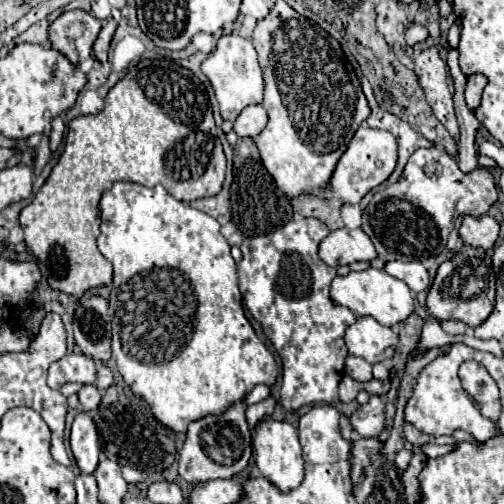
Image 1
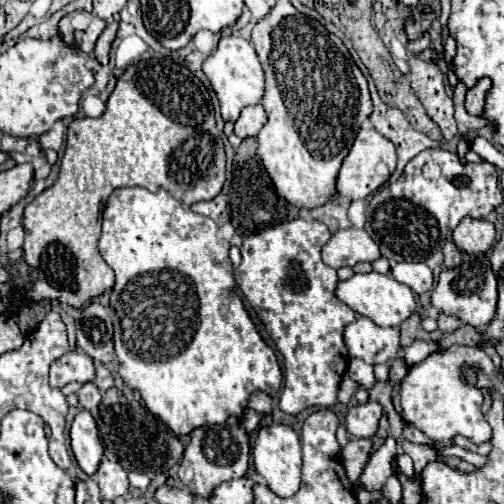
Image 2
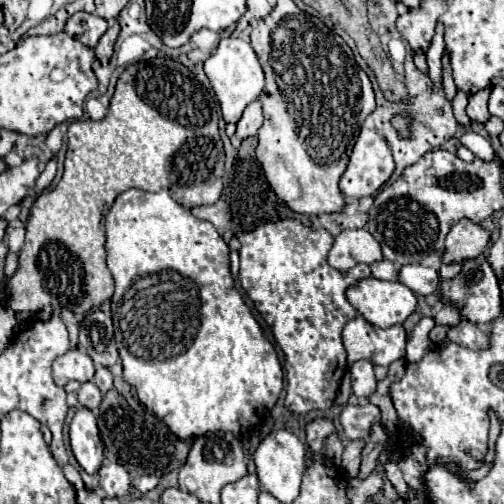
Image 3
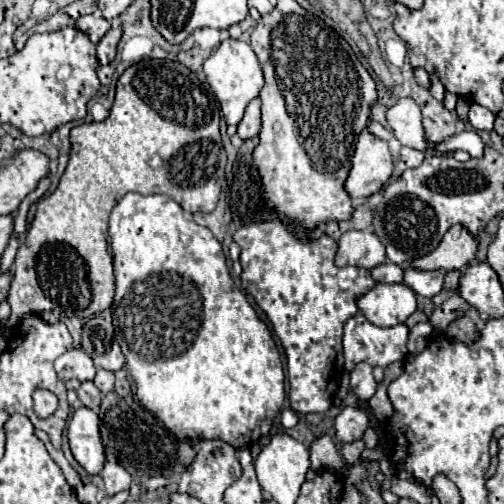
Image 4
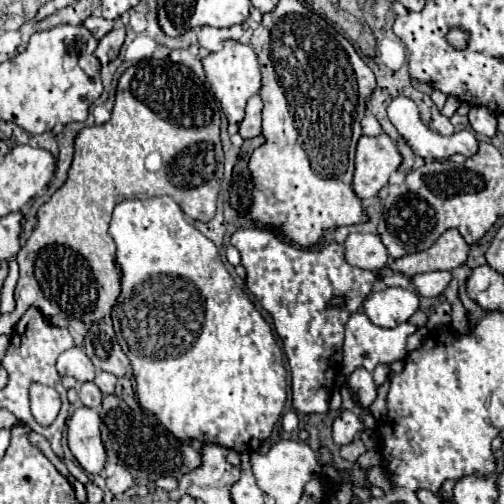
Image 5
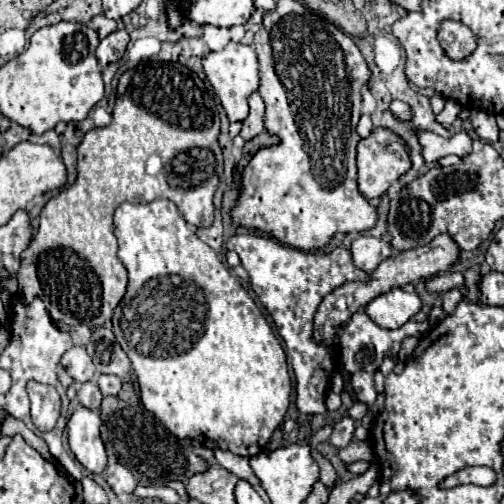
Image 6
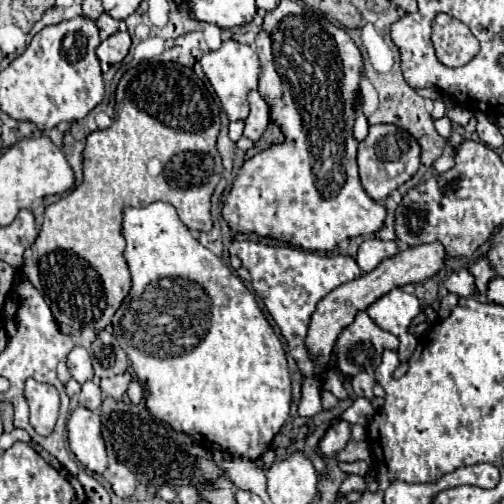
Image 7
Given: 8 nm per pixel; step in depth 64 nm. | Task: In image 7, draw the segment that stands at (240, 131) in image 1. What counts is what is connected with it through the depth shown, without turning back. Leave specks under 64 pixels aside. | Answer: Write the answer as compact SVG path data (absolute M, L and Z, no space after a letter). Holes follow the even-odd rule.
M252 90L248 94L248 102L250 102L250 114L246 118L244 136L250 140L258 140L270 124L270 108L266 106L266 100L258 94L258 90Z

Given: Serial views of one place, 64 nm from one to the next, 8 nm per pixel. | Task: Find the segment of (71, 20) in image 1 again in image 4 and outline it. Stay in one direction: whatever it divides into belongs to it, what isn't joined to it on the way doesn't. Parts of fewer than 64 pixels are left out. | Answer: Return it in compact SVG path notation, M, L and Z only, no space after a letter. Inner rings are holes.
M84 14L80 18L76 18L76 24L74 24L80 32L84 32L94 44L110 30L110 22L102 16L94 16L94 14Z

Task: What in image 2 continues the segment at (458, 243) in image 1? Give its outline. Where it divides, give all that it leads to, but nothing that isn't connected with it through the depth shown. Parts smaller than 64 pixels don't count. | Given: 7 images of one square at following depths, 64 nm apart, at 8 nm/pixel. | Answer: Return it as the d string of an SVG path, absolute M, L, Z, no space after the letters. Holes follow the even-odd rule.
M448 238L446 246L444 246L444 266L456 268L461 261L462 252L460 252L460 248L456 248L456 244L452 244L452 238Z

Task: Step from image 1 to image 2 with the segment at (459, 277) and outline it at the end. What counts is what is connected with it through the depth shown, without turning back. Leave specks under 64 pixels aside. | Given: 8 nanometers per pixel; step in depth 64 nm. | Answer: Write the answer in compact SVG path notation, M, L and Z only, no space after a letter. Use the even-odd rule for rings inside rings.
M464 254L458 268L442 268L436 288L432 290L430 302L440 314L456 316L474 328L486 326L496 314L498 302L496 276L490 268L490 260L486 258L486 254Z

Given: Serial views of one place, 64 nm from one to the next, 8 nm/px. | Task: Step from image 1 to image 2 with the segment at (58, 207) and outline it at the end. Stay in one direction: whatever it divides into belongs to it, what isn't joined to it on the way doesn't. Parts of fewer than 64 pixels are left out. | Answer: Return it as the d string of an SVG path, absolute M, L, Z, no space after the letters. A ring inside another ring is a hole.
M150 58L150 60L142 60L134 66L128 66L124 70L124 74L118 78L118 84L114 88L114 92L110 94L108 102L106 102L106 112L100 116L100 118L74 118L68 126L68 136L66 136L66 152L64 152L64 158L62 158L62 164L60 164L60 174L56 178L56 182L42 190L26 208L24 208L24 218L22 218L22 226L26 230L26 242L24 242L24 258L28 262L28 266L32 268L34 272L34 284L28 292L28 296L36 302L40 300L60 300L60 302L66 302L74 308L82 308L84 304L92 302L96 296L100 296L102 292L110 290L114 286L114 272L112 268L104 262L104 258L100 256L100 250L98 250L98 238L100 238L100 216L102 216L102 210L106 206L106 200L108 196L112 194L112 190L116 188L124 188L124 186L142 186L142 188L148 188L150 192L158 190L158 188L164 188L168 190L176 200L180 200L182 204L190 206L194 202L200 202L200 200L212 200L214 196L220 194L222 190L222 184L224 184L224 174L226 174L226 156L224 156L224 146L222 146L222 140L220 140L220 134L218 134L218 128L216 128L216 120L214 120L214 108L212 108L212 102L210 102L210 94L206 90L206 86L184 66L172 62L170 58Z

